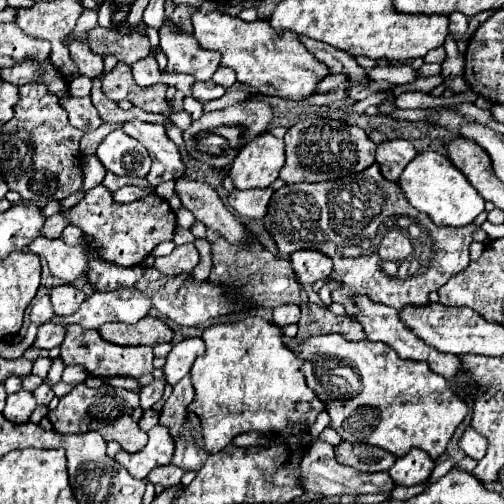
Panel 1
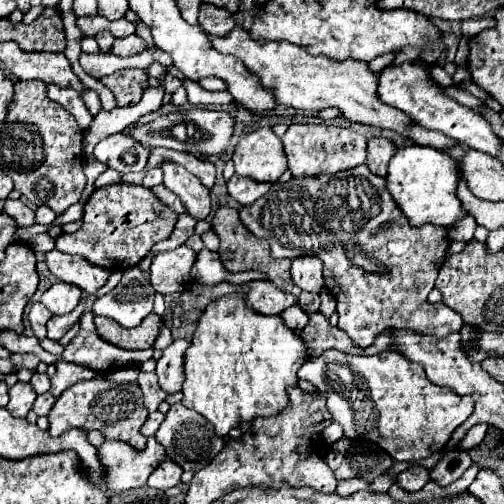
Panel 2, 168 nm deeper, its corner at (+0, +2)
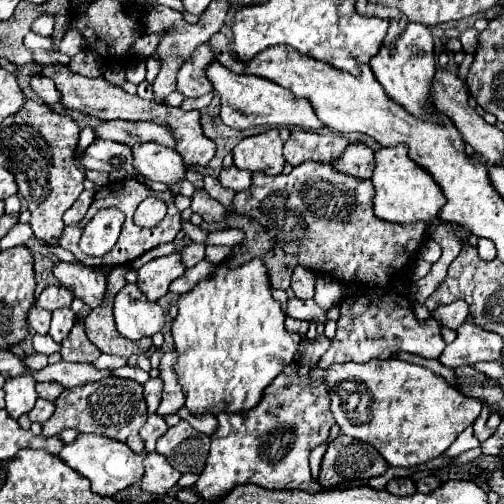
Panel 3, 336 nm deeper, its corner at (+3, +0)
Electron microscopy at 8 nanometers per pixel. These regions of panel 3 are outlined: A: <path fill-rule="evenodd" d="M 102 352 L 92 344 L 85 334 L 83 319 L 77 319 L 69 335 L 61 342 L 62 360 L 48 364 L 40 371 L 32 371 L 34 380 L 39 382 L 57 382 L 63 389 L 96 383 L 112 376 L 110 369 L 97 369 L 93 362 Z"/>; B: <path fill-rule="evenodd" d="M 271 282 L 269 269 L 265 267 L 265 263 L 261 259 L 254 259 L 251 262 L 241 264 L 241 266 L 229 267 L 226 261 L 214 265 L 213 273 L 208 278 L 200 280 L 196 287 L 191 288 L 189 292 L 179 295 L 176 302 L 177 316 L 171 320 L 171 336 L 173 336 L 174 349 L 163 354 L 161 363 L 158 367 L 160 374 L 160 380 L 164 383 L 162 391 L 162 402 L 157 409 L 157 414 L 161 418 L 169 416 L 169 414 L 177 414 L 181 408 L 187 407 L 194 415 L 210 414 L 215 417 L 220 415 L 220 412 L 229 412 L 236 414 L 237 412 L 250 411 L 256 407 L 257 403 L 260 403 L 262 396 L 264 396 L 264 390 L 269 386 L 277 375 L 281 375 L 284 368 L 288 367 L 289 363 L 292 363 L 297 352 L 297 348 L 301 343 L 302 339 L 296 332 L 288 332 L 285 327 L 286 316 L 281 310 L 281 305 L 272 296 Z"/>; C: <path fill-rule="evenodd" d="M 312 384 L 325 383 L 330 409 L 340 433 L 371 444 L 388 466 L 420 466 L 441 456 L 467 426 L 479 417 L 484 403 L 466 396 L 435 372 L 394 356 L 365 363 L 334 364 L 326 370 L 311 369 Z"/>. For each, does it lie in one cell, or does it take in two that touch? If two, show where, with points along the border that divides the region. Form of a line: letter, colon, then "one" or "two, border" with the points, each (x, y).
A: two, border (62, 359), (77, 362), (92, 363)
B: two, border (174, 348), (177, 355), (172, 364), (172, 370), (184, 393), (185, 406)
C: one

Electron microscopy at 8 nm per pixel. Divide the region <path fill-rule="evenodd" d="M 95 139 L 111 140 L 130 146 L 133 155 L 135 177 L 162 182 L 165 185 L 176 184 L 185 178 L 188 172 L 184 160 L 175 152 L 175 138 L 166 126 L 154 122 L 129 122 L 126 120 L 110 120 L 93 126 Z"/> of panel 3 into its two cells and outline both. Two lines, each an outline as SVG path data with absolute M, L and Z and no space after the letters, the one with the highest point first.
M110 120L93 126L95 139L111 140L127 146L144 142L157 142L161 146L175 148L175 138L166 126L154 122L129 122Z
M151 141L130 146L130 149L136 179L146 178L171 185L184 179L188 172L184 160L173 148Z

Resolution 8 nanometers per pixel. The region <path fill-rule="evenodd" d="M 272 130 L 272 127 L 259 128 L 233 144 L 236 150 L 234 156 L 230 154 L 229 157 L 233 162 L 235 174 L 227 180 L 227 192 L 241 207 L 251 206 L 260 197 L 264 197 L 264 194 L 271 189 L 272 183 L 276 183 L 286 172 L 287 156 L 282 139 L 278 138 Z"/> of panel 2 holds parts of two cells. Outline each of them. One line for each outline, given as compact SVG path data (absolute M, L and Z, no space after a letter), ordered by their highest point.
M262 127L234 142L236 150L229 157L236 175L256 182L276 183L286 172L287 156L282 139L272 130Z
M236 173L227 180L227 192L241 207L251 206L260 197L264 197L271 189L272 183L256 182L251 178L238 176Z

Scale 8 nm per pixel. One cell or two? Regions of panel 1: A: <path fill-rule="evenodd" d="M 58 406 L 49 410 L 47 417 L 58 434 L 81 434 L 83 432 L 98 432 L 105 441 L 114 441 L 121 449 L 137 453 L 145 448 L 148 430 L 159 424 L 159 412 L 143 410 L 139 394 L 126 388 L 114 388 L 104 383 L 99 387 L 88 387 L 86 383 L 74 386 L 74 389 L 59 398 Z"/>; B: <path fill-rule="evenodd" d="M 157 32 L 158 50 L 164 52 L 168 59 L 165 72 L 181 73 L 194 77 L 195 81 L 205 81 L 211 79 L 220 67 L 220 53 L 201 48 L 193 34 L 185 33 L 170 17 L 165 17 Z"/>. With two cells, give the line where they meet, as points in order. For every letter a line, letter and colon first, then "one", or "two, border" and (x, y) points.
A: two, border (145, 411), (141, 415), (138, 425), (146, 432)
B: one

